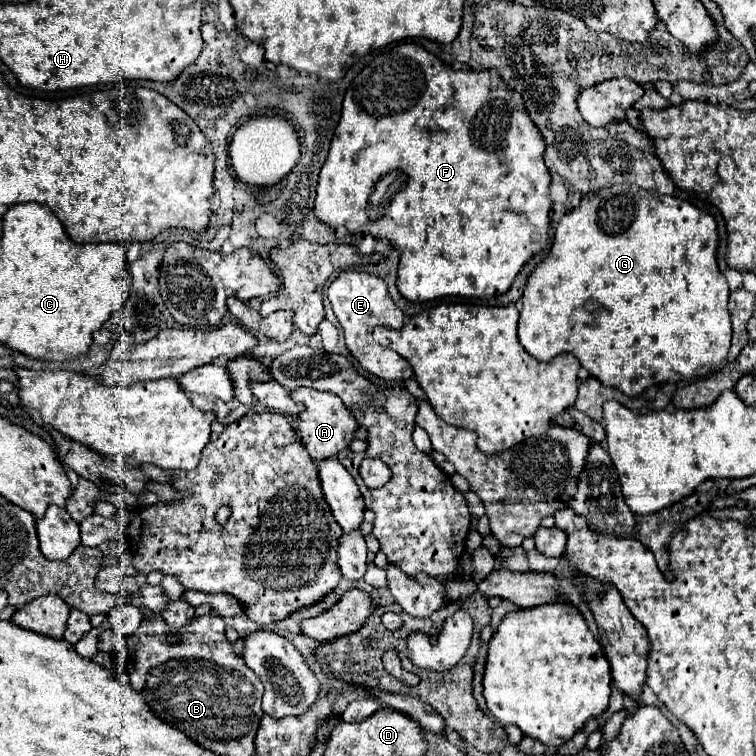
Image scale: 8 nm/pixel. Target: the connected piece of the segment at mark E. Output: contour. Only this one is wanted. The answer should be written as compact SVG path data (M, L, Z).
M357 270L341 272L329 284L327 296L329 296L333 312L335 312L339 324L343 328L347 348L351 350L351 354L359 360L359 364L367 372L371 372L371 374L375 374L379 378L385 378L385 380L405 380L405 378L413 376L413 370L411 370L409 362L403 356L399 356L393 350L383 348L371 336L373 328L379 326L379 324L381 326L389 326L389 328L401 328L403 320L405 320L403 312L397 308L397 304L389 296L387 284L385 284L385 280L381 276L367 274L367 272L357 272Z

